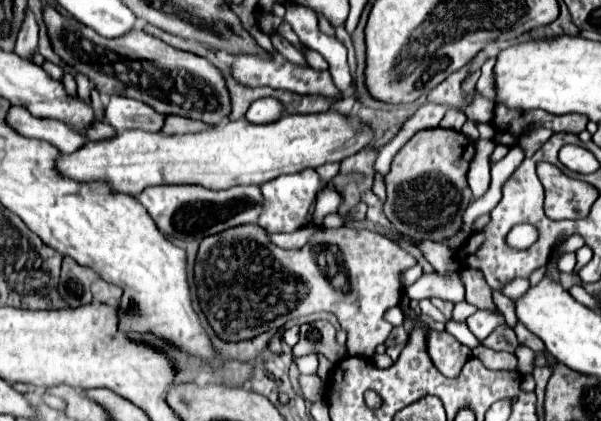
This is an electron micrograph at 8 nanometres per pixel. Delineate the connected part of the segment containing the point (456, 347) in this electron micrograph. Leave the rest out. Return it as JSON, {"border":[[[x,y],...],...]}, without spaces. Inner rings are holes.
{"border":[[[426,330],[426,352],[434,366],[444,376],[458,376],[465,362],[472,356],[472,350],[460,344],[448,332]]]}

